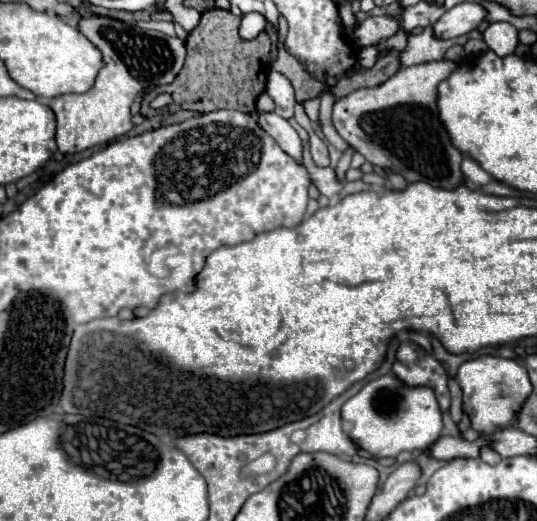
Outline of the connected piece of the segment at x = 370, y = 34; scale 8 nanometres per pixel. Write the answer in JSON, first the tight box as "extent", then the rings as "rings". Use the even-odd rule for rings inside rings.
{"extent":[354,16,398,46],"rings":[[[370,16],[354,30],[354,38],[360,46],[372,46],[380,40],[394,36],[396,30],[398,22],[392,16]]]}

